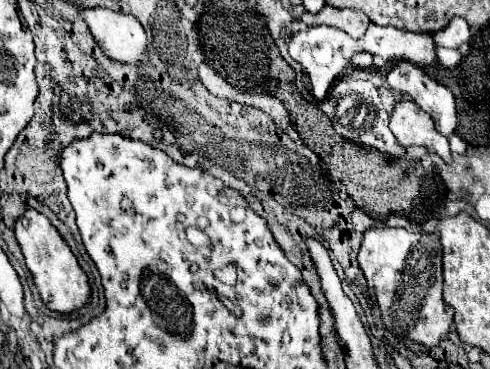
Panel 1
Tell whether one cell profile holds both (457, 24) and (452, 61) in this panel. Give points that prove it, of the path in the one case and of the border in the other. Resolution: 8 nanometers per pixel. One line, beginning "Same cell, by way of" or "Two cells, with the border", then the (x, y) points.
Two cells, with the border (435, 44), (438, 44), (440, 47), (459, 49)

